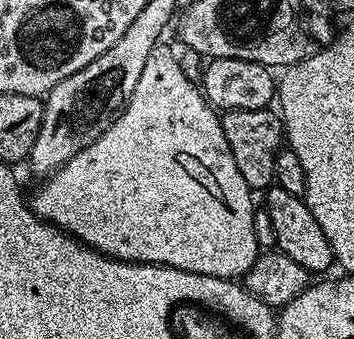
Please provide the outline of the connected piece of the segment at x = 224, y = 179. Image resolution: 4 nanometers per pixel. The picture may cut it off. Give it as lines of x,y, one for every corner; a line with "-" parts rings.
166,41
157,43
152,49
152,53
148,53
148,61
144,64
144,73
140,73
140,81
136,84
132,97
126,102
122,113
114,119
114,124
96,142
88,145
88,149
76,153
76,157
72,157
72,161
68,161
59,171
39,183
42,184
34,191
34,203
32,199
34,214
38,218
54,224
55,227
59,227
66,234
74,236
93,251
99,251
102,255
113,259
129,263
159,263
172,269
184,269
188,273
200,273
208,277
238,281
252,269
253,263
260,254
254,232
255,196
244,181
244,177
240,177
240,169
236,169
232,149
228,149
228,137
224,137
219,112
211,107
206,96
202,94
199,84
193,79
184,77
184,69
180,69
180,61
176,61
173,46
169,42
166,44

